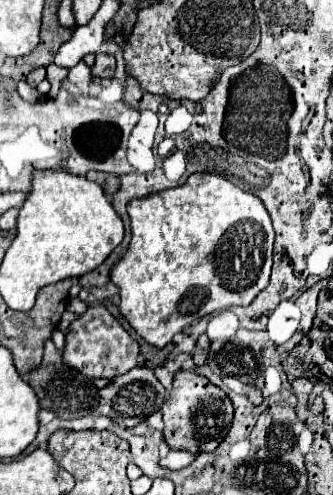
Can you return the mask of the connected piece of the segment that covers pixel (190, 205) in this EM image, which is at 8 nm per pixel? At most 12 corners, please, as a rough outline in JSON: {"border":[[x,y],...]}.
{"border":[[225,177],[127,205],[119,313],[161,349],[269,285],[257,195]]}

